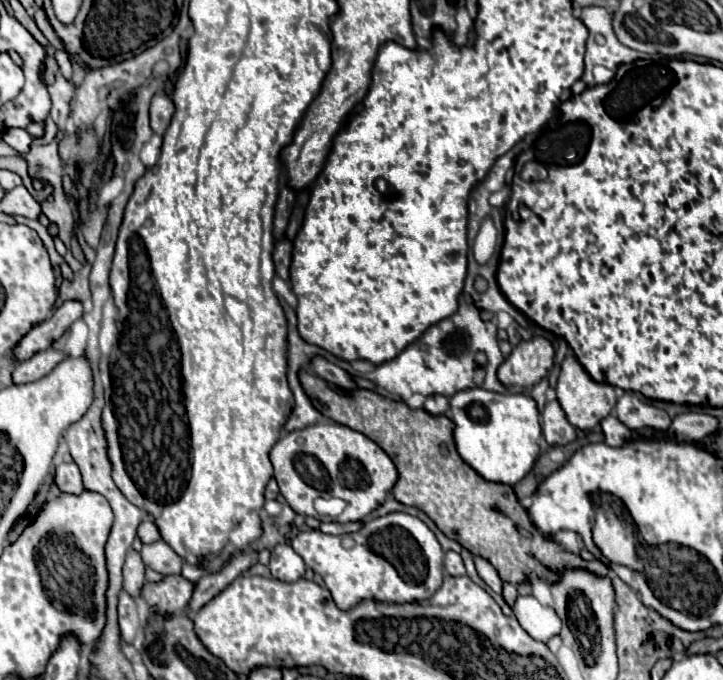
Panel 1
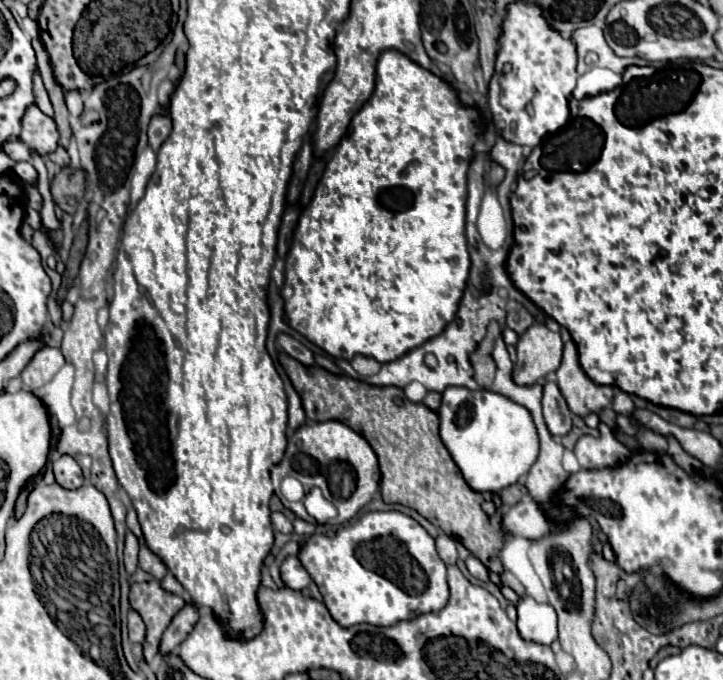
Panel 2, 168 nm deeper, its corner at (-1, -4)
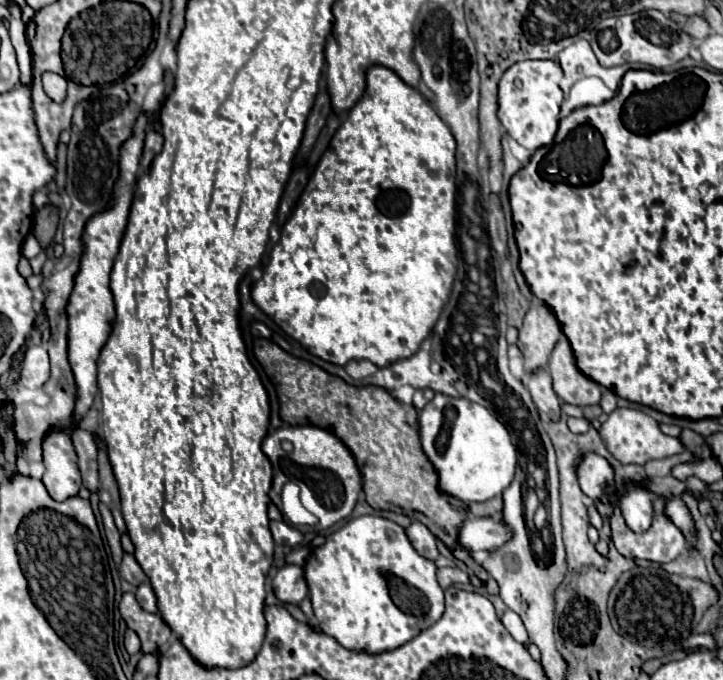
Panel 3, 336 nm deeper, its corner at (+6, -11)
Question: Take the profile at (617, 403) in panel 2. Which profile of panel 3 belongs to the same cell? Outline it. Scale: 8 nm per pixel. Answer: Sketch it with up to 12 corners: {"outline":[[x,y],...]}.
{"outline":[[601,389],[601,409],[611,413],[617,409],[617,395]]}

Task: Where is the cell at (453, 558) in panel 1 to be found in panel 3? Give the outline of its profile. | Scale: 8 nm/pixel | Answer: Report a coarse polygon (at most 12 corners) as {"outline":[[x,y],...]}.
{"outline":[[411,523],[407,535],[427,559],[439,557],[435,537],[423,523]]}

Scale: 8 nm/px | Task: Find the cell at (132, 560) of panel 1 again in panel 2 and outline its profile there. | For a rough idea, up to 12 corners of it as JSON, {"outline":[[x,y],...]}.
{"outline":[[126,530],[124,566],[132,574],[138,566],[138,538]]}

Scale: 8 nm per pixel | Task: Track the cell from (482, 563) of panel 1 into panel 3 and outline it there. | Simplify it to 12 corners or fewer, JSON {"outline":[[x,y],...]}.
{"outline":[[445,567],[437,571],[443,589],[453,583],[469,583],[469,575],[459,567]]}

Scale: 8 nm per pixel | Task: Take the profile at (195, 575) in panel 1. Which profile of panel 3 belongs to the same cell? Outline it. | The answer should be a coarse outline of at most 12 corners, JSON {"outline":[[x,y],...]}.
{"outline":[[149,583],[139,585],[135,597],[149,613],[157,613],[155,591]]}

